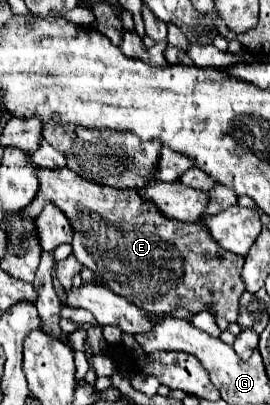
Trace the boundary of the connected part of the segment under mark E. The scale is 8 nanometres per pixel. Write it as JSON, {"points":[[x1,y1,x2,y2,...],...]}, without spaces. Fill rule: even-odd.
{"points":[[35,167,35,173,39,179,39,191,29,207,23,211,23,215,37,217,47,203,55,203,61,211,65,211,75,229,75,239,71,243,73,255,79,263,101,275,111,291,141,305,149,313,165,313,173,307,189,307,195,313,203,309,219,309,219,313,225,313,229,323,237,322,239,297,245,291,245,283,241,279,241,255,221,249,197,223,183,223,177,219,161,217,157,209,151,209,147,203,141,203,141,199,137,199,135,189,119,191,107,185,99,185,81,179,67,167]]}

